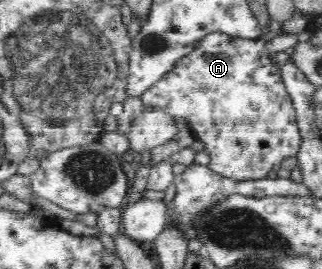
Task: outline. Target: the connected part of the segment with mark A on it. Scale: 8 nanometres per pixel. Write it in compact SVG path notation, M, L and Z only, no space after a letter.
M222 32L206 33L205 36L197 39L191 52L178 61L176 67L168 75L162 77L160 81L157 81L141 95L148 112L161 112L172 119L178 119L185 127L188 127L192 135L194 135L194 140L200 141L204 151L210 156L210 164L207 165L208 169L217 173L218 176L226 177L230 180L257 181L267 179L268 175L274 171L274 167L278 167L286 159L298 158L301 153L303 140L299 131L294 102L289 95L289 89L285 86L280 70L271 64L272 53L265 48L264 44L265 42L261 39L242 39L238 36L228 36Z

